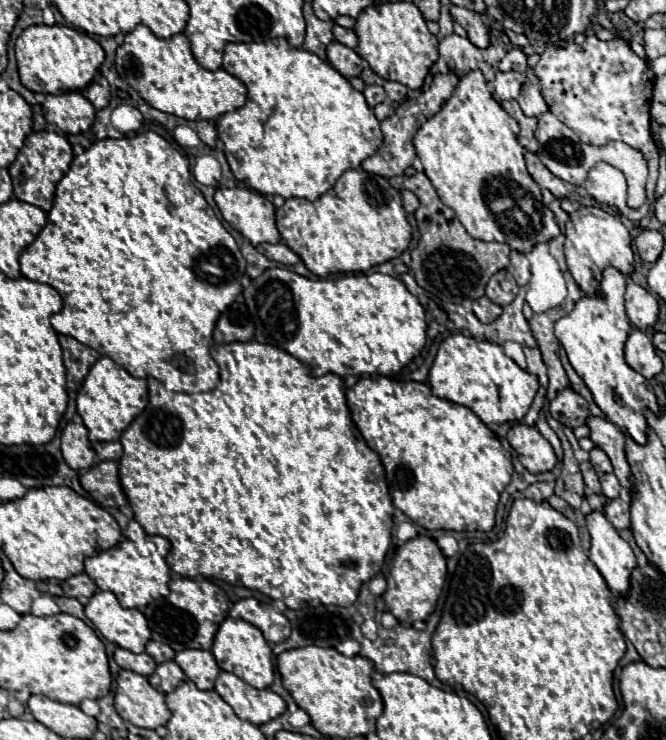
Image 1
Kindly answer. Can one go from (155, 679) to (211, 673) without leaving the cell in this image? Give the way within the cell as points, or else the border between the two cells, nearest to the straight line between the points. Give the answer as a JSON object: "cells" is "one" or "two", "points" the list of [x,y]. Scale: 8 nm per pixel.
{"cells":"two","points":[[174,661],[176,662],[176,664],[178,664],[178,666],[180,666],[180,668],[182,668],[184,674],[187,676],[187,679]]}

